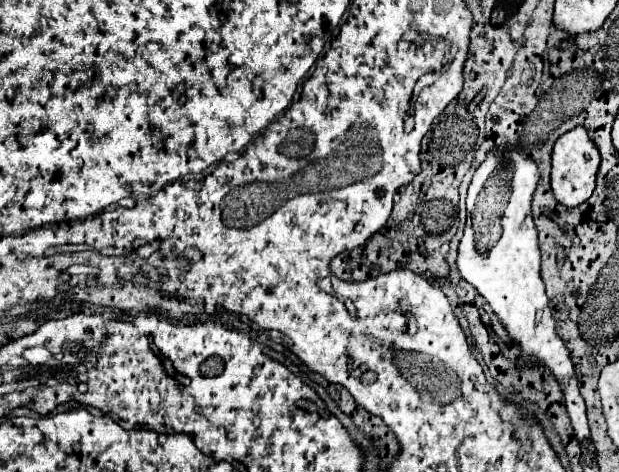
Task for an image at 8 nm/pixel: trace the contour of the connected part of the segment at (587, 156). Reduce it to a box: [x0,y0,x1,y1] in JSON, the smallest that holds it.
[552,127,600,207]

